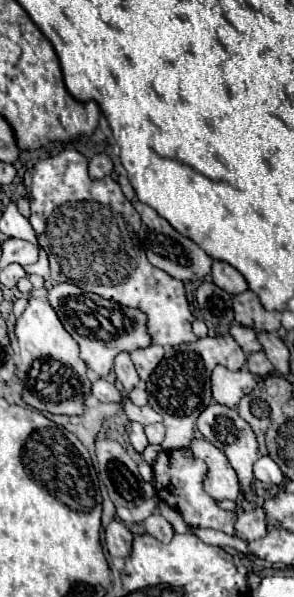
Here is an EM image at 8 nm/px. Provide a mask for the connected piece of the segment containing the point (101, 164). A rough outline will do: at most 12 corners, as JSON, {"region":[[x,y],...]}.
{"region":[[107,153],[89,161],[89,175],[103,179],[113,171]]}

